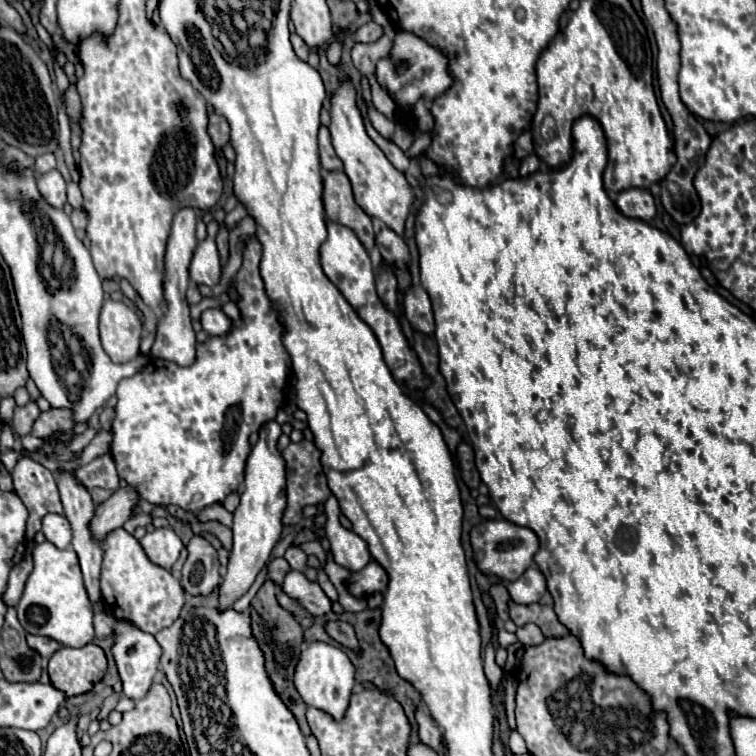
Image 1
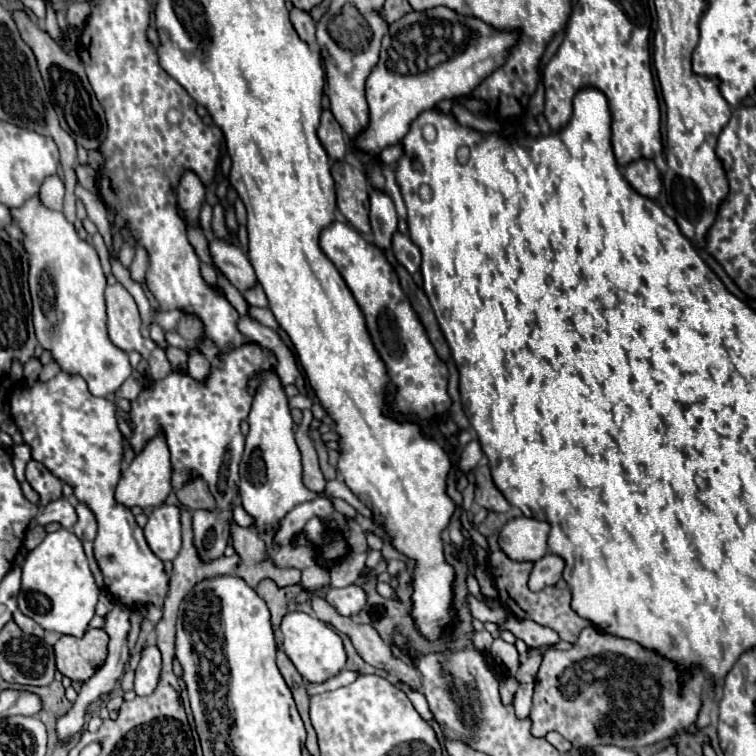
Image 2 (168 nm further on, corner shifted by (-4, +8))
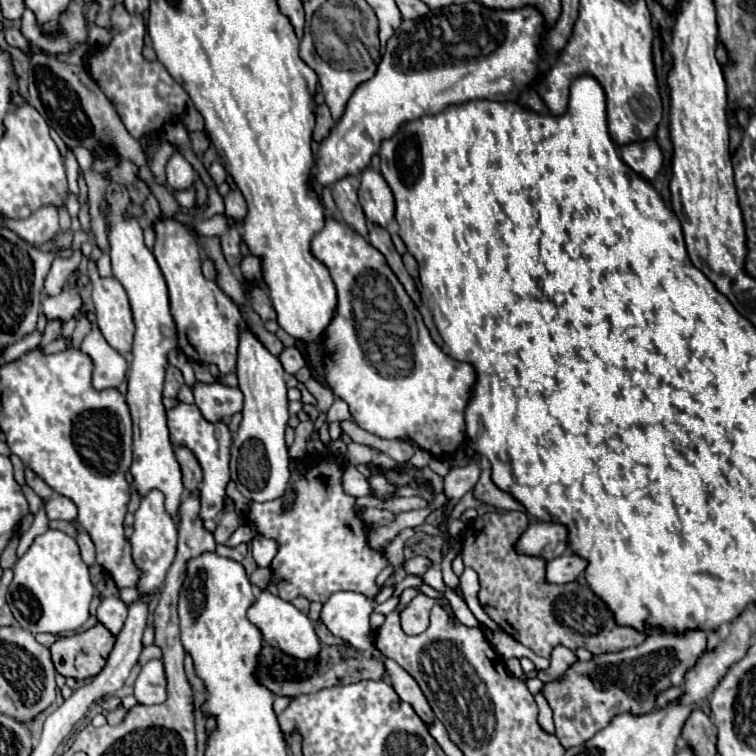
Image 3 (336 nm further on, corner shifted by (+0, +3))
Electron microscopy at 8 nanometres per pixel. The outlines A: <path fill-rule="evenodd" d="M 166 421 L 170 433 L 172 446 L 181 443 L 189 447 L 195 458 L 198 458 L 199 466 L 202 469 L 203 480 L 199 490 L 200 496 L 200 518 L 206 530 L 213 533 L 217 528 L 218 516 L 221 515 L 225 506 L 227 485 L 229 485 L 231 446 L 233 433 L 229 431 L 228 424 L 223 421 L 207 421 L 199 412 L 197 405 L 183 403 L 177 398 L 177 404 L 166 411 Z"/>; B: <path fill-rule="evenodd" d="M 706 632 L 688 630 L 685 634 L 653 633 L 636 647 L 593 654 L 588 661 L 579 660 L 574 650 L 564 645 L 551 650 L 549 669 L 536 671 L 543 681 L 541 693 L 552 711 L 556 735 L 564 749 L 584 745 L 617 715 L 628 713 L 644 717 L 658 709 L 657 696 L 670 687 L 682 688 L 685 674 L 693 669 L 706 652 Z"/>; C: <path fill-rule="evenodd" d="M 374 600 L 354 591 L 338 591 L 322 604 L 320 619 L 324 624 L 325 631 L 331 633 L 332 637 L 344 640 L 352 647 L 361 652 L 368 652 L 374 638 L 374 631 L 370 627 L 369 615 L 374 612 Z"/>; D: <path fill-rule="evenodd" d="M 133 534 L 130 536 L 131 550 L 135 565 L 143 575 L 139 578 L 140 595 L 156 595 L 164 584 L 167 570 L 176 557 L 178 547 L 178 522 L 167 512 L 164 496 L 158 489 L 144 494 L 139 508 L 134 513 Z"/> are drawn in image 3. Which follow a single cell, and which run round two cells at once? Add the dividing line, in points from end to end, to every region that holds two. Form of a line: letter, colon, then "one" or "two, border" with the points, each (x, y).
A: one
B: two, border (577, 659), (557, 678), (548, 680), (545, 683)
C: one
D: one

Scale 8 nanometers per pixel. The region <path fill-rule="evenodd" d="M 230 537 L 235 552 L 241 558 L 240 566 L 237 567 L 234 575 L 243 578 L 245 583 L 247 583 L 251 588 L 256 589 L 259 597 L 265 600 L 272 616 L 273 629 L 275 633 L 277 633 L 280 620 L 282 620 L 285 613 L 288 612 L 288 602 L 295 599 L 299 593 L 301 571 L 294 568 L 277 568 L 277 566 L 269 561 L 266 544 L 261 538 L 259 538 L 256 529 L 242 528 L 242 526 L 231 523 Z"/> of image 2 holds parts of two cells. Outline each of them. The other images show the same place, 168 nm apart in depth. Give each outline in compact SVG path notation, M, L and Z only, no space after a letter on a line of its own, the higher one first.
M235 523L230 526L231 544L240 556L241 563L234 575L240 576L251 588L256 589L261 580L272 579L279 587L300 586L301 571L277 568L268 559L265 542L259 538L258 531L242 528Z
M264 579L257 585L256 591L259 597L265 600L272 616L272 626L277 633L280 620L288 612L288 602L295 599L299 593L299 586L288 585L279 587L272 579Z

